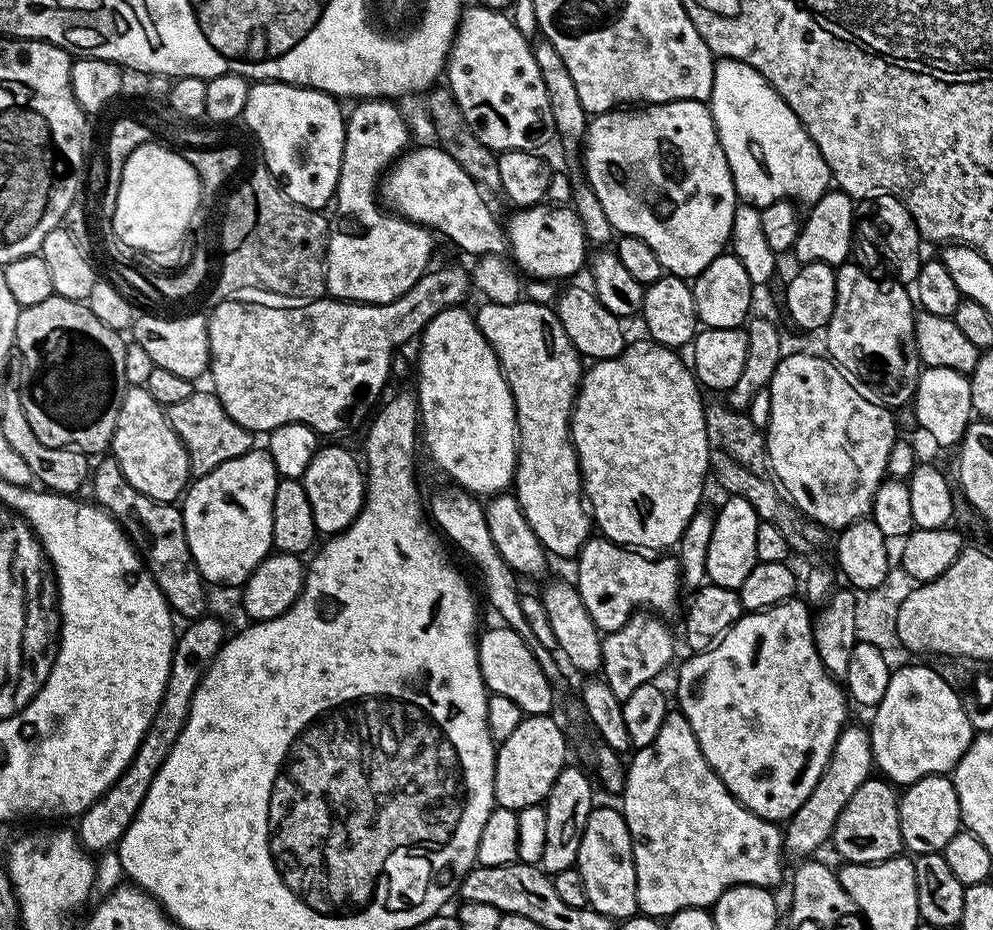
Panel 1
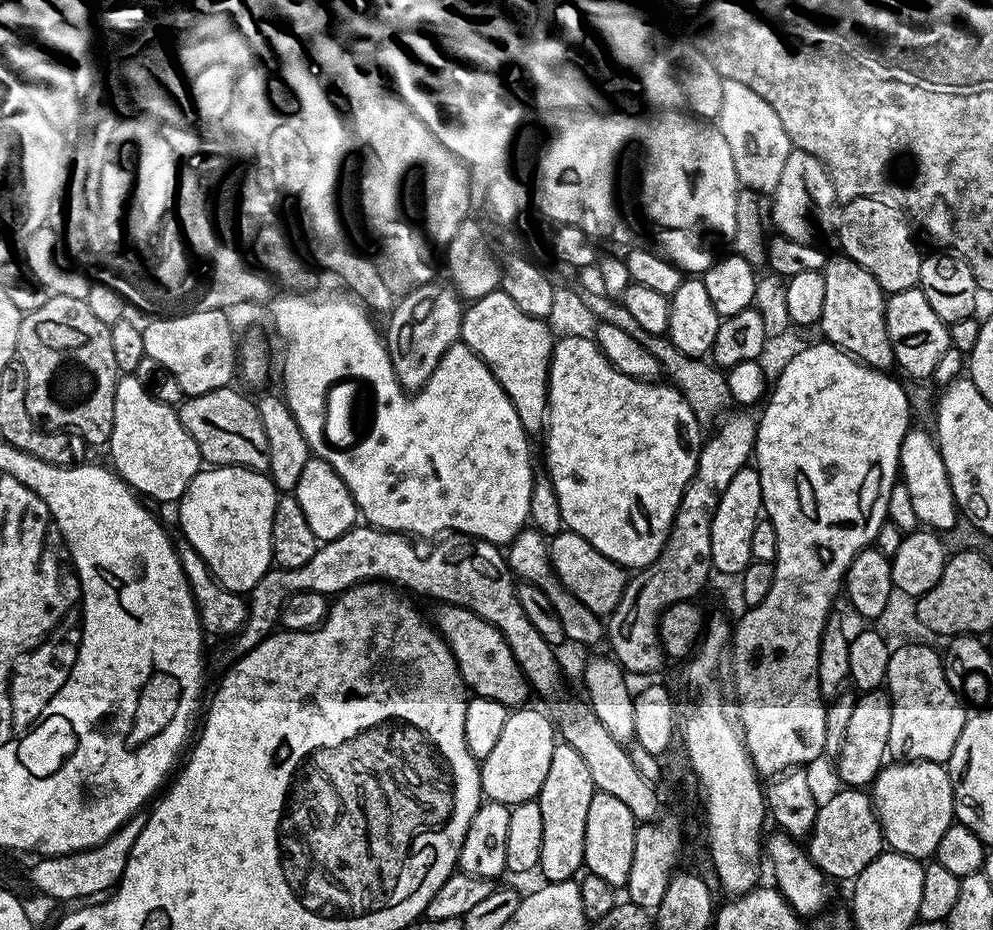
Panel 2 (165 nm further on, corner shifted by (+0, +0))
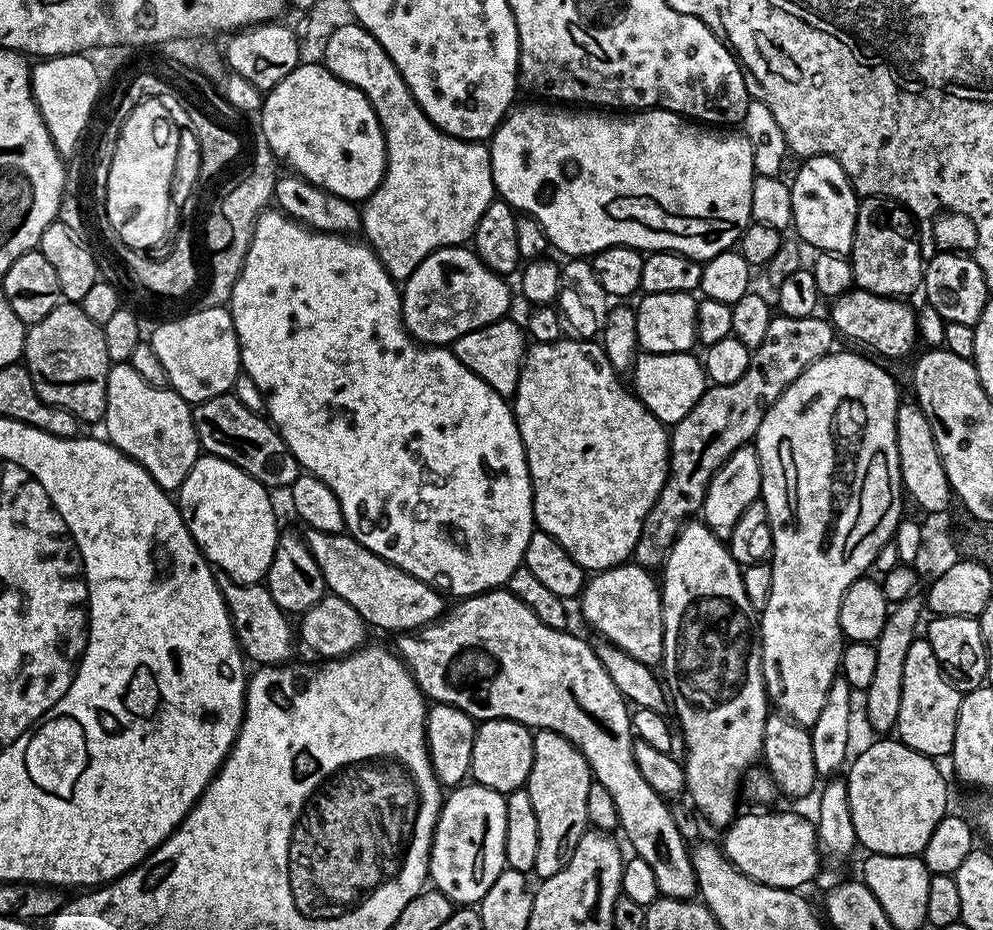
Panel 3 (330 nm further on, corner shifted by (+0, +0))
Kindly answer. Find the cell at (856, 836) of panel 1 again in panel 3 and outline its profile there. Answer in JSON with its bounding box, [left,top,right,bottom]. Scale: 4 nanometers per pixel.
[722,810,820,890]

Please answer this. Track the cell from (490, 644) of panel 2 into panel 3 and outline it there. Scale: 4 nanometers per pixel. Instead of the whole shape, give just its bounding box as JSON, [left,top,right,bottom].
[306,528,445,634]

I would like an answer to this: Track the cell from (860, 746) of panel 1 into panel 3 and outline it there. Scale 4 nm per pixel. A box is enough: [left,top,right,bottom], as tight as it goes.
[863,594,926,734]

